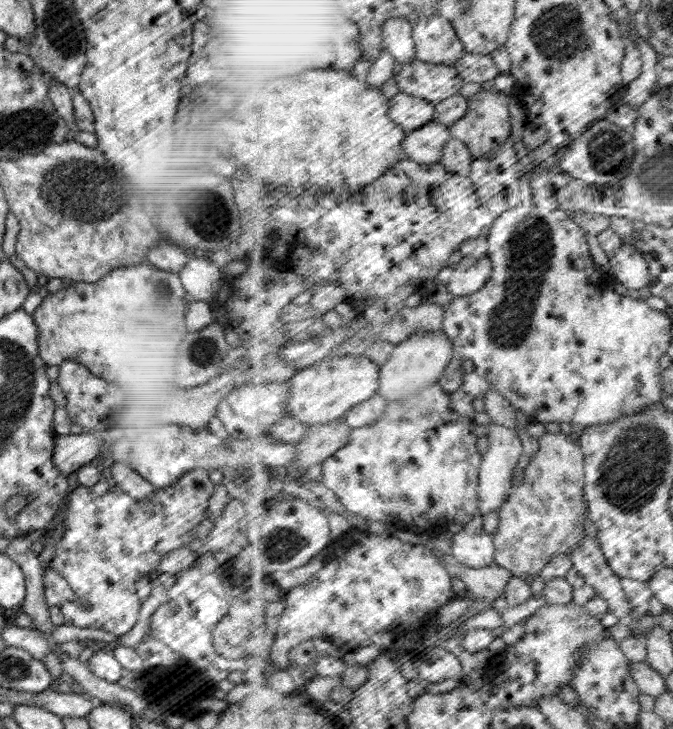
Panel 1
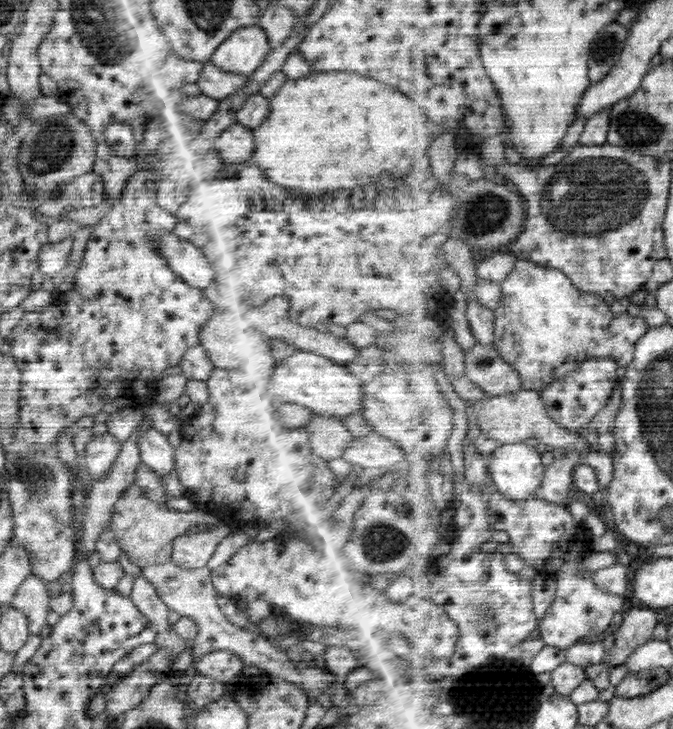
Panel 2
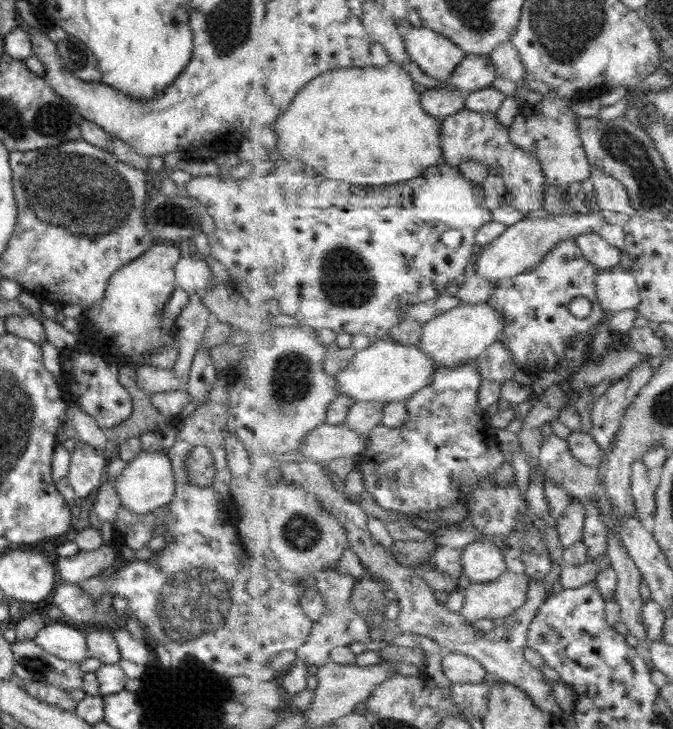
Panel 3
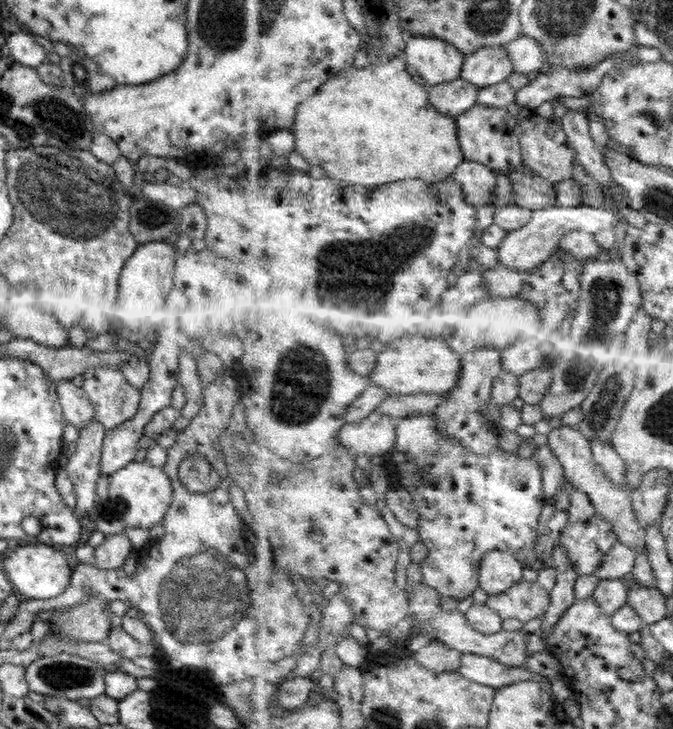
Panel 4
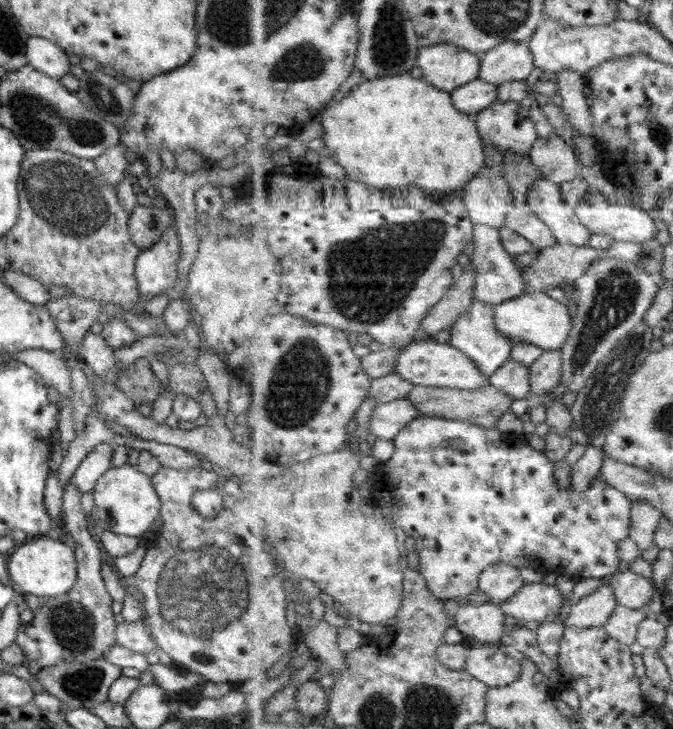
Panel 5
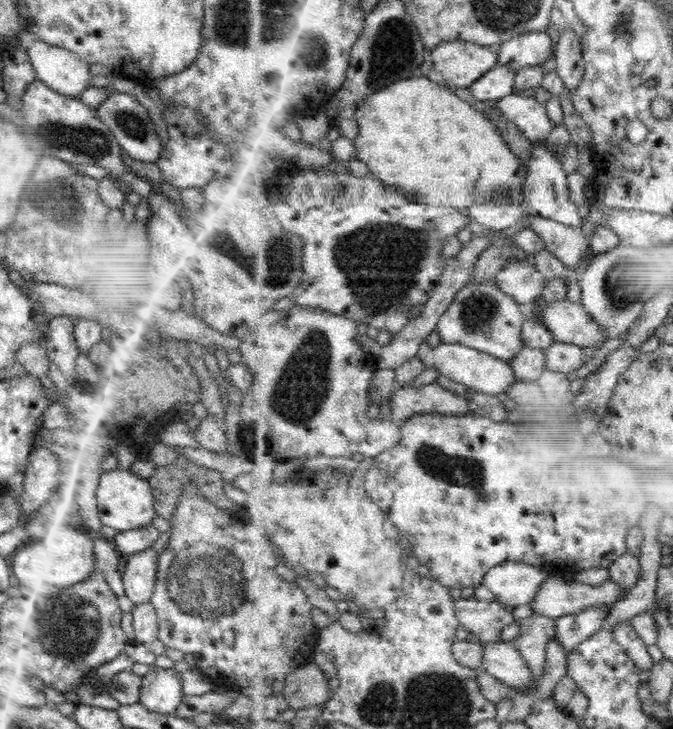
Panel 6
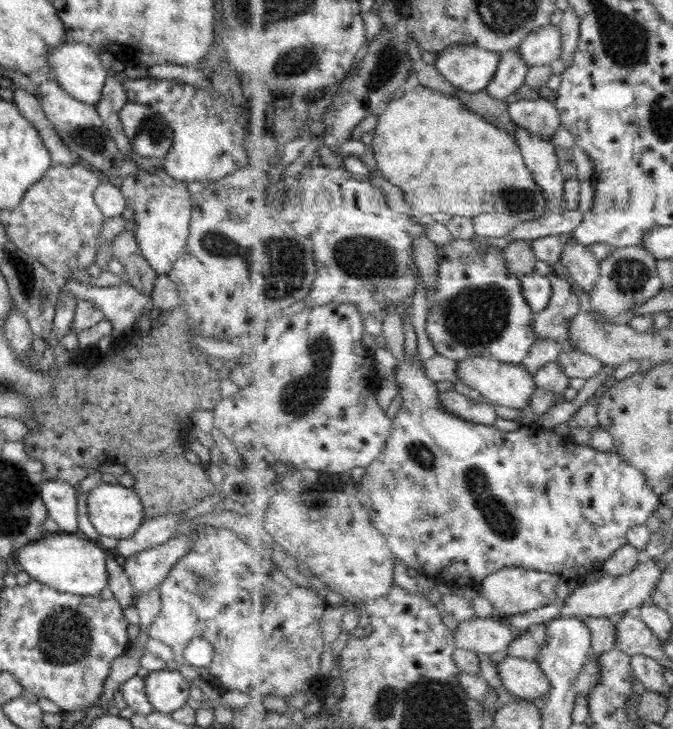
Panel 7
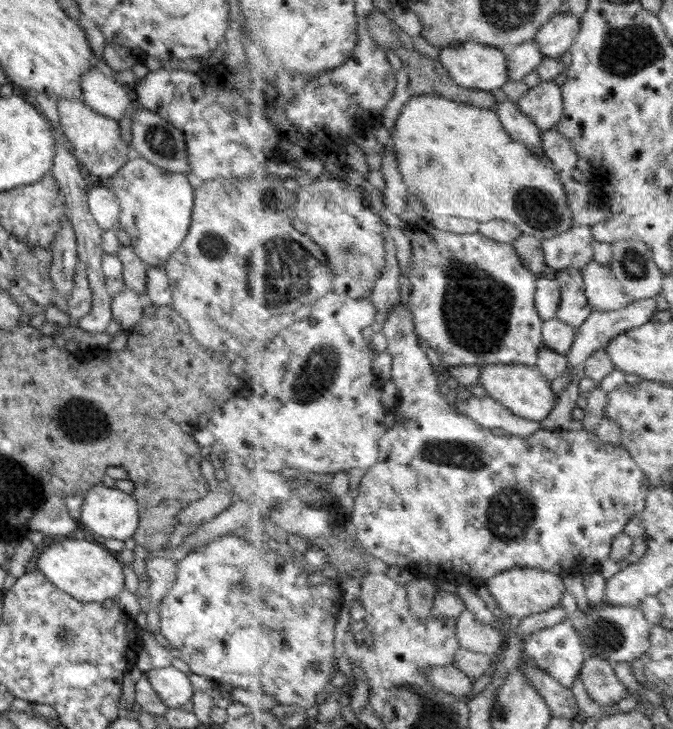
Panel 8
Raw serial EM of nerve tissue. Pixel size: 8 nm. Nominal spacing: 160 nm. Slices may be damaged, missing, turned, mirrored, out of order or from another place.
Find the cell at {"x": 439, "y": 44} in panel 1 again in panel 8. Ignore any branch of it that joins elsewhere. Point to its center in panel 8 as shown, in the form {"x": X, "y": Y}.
{"x": 481, "y": 66}

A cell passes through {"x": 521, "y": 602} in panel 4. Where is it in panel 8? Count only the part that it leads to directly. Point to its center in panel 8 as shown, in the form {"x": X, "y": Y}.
{"x": 671, "y": 543}

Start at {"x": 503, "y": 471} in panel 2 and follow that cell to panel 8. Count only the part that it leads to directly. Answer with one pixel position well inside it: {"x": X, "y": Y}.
{"x": 111, "y": 514}

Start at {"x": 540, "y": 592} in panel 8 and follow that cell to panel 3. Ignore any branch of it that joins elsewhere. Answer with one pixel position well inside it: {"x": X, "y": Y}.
{"x": 483, "y": 562}

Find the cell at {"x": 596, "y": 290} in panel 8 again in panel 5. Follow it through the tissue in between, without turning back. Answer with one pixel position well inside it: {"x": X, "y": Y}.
{"x": 521, "y": 219}

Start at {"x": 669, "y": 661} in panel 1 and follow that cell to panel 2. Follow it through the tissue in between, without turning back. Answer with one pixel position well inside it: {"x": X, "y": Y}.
{"x": 10, "y": 632}

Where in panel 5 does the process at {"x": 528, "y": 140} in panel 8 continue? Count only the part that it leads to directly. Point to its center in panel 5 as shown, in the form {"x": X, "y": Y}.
{"x": 546, "y": 200}

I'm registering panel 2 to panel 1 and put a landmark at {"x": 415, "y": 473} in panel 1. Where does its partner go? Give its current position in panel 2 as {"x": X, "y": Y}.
{"x": 256, "y": 468}

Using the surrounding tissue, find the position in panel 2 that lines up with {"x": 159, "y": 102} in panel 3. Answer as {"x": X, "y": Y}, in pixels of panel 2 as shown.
{"x": 515, "y": 106}

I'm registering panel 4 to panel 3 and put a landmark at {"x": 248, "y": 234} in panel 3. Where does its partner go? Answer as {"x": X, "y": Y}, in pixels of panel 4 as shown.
{"x": 243, "y": 233}

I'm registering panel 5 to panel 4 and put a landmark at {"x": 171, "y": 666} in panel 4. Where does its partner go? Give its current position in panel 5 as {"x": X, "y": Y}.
{"x": 166, "y": 665}

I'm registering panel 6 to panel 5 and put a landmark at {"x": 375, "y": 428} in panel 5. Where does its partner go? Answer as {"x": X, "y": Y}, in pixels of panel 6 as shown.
{"x": 377, "y": 423}

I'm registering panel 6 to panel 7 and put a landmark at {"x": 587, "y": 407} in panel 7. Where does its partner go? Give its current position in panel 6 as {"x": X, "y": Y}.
{"x": 589, "y": 402}

